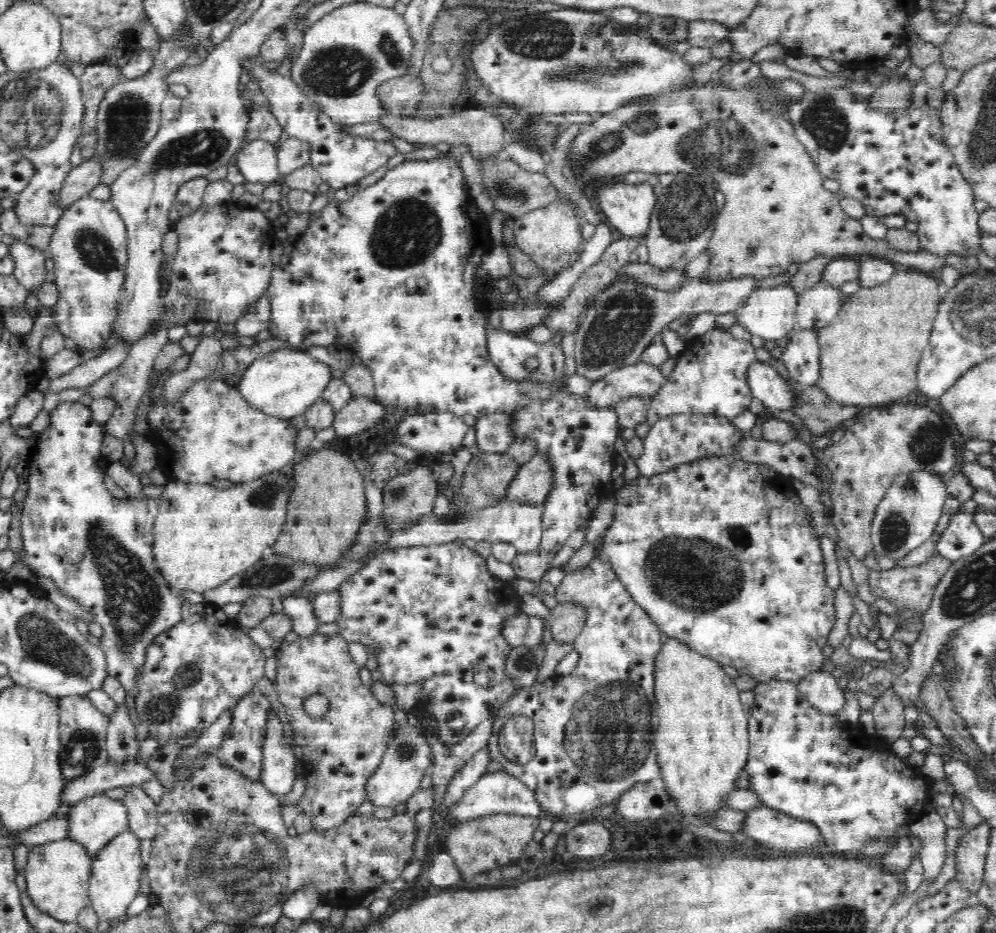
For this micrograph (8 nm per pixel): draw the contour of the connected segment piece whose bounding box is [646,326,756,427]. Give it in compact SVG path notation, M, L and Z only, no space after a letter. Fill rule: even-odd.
M718 326L693 340L678 357L669 381L651 402L646 424L651 427L655 422L679 414L726 417L733 421L752 404L752 393L746 385L746 370L750 362L756 361L754 351L750 342L733 339Z

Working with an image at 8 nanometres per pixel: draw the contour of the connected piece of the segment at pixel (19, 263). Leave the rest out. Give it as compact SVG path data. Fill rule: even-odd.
M14 240L9 247L9 255L14 261L13 277L27 288L34 292L37 286L45 282L46 266L44 265L46 254L20 240Z

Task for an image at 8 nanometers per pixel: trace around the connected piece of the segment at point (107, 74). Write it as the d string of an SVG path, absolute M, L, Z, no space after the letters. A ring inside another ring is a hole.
M87 64L80 77L82 100L86 105L84 130L94 131L97 126L97 112L106 91L118 82L123 81L121 71L107 64Z

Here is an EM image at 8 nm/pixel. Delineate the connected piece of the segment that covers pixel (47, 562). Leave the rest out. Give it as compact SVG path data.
M88 402L76 404L59 403L50 415L51 425L49 426L49 429L38 435L40 446L38 446L36 454L32 454L32 456L26 460L29 463L29 477L27 482L29 491L27 492L27 497L23 502L22 511L20 512L21 542L26 549L26 562L34 575L41 574L42 576L51 578L66 594L68 594L68 596L70 596L70 598L74 598L74 600L78 600L82 606L92 609L98 624L100 624L103 630L99 648L105 655L109 678L113 677L125 690L129 690L135 694L135 691L132 691L132 688L135 686L138 670L141 670L141 667L144 665L145 651L148 649L148 646L150 646L150 642L152 642L159 634L174 628L174 626L182 620L183 599L176 597L176 593L172 593L172 589L168 589L168 585L164 583L162 575L158 573L156 563L154 563L154 559L152 558L154 546L153 530L156 515L160 510L159 499L118 499L106 489L103 483L102 474L104 473L107 461L101 455L102 438L104 438L104 435L106 434L105 425L94 419Z

